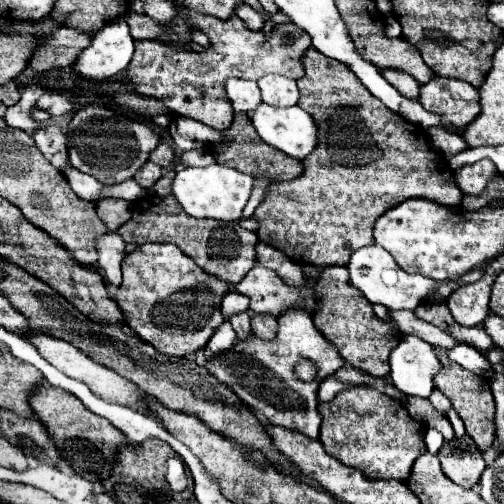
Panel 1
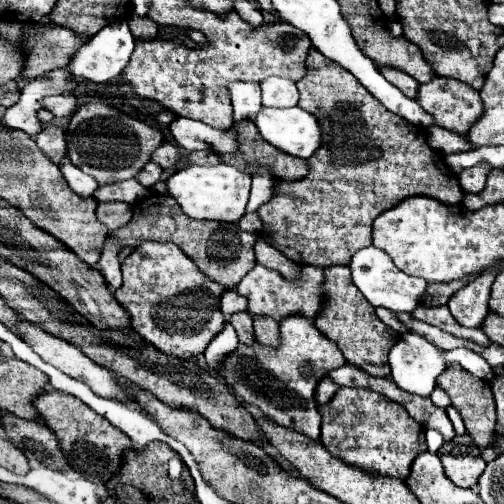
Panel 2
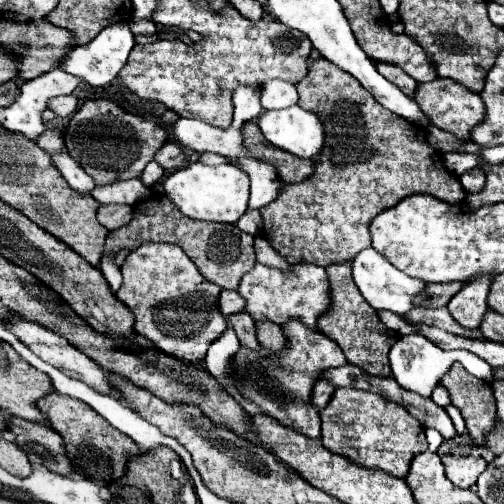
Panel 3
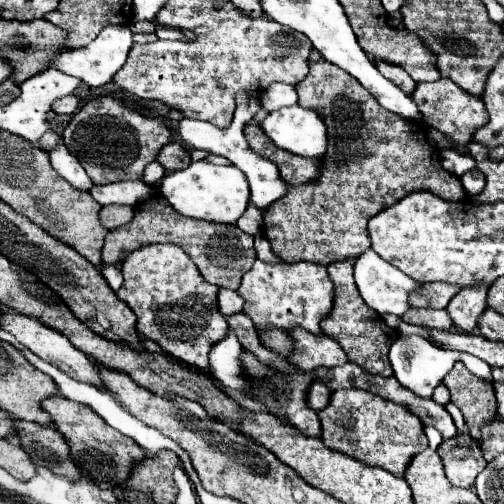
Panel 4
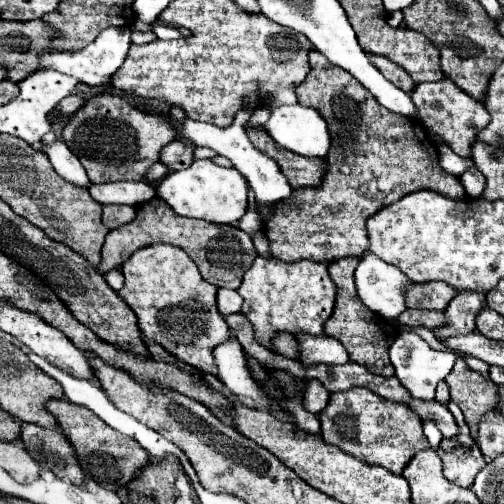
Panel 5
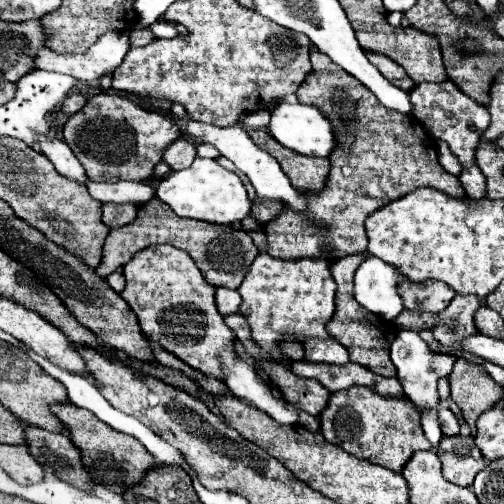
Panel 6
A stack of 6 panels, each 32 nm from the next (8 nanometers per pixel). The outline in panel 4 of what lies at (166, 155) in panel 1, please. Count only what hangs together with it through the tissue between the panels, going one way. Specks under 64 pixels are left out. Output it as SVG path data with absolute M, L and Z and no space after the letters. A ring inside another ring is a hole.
M170 142L166 144L160 154L158 154L158 162L168 170L182 170L182 168L188 168L190 166L190 152L186 146L182 146L180 142Z

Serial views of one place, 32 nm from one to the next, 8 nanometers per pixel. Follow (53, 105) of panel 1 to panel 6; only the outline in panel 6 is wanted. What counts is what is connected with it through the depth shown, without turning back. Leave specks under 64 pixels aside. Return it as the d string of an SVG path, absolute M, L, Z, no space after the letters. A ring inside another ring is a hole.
M72 94L72 96L68 96L68 98L64 100L64 104L62 104L62 112L66 112L66 114L74 114L74 112L82 110L84 104L86 104L86 96L84 96L84 94Z

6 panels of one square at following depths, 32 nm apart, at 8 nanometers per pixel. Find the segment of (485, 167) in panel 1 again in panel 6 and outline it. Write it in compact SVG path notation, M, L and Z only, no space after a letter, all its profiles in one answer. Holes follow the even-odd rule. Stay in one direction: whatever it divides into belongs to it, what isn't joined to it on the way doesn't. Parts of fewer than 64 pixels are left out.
M446 80L440 84L430 84L430 82L418 84L410 92L410 102L412 102L412 114L420 120L420 124L426 128L426 132L438 140L446 140L452 154L456 158L460 158L462 172L460 172L458 180L462 182L466 196L468 198L486 198L486 178L480 172L480 168L476 166L474 152L476 152L476 144L480 144L480 136L484 134L484 130L490 124L488 110L484 106L480 106L478 102L472 102L472 98L468 98L460 88L456 88L456 84L452 80Z

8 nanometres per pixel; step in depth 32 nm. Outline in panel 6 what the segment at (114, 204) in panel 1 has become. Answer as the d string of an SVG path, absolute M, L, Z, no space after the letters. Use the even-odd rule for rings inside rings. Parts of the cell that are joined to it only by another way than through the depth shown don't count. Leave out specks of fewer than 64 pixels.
M114 202L102 204L102 222L108 228L126 226L136 218L136 214L138 214L136 204L114 204Z

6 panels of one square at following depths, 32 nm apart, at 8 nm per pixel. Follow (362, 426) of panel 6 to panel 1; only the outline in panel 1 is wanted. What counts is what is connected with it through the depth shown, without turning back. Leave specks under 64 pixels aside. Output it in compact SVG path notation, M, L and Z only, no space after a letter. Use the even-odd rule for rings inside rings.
M346 388L334 400L320 404L318 410L322 414L320 442L326 452L348 466L362 470L366 476L404 482L410 476L414 460L426 452L426 426L416 422L402 402L392 400L374 388Z

